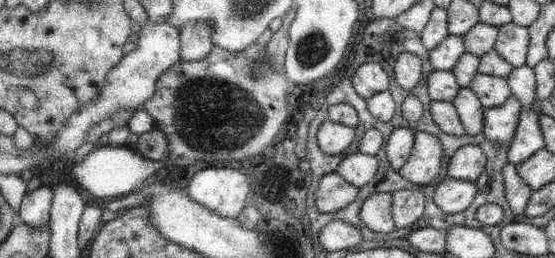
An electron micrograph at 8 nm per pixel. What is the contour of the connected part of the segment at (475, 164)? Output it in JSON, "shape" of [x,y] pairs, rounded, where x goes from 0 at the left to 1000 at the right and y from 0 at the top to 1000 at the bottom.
{"shape":[[[836,562],[807,616],[802,667],[807,690],[854,709],[870,667],[876,605],[861,566]]]}

